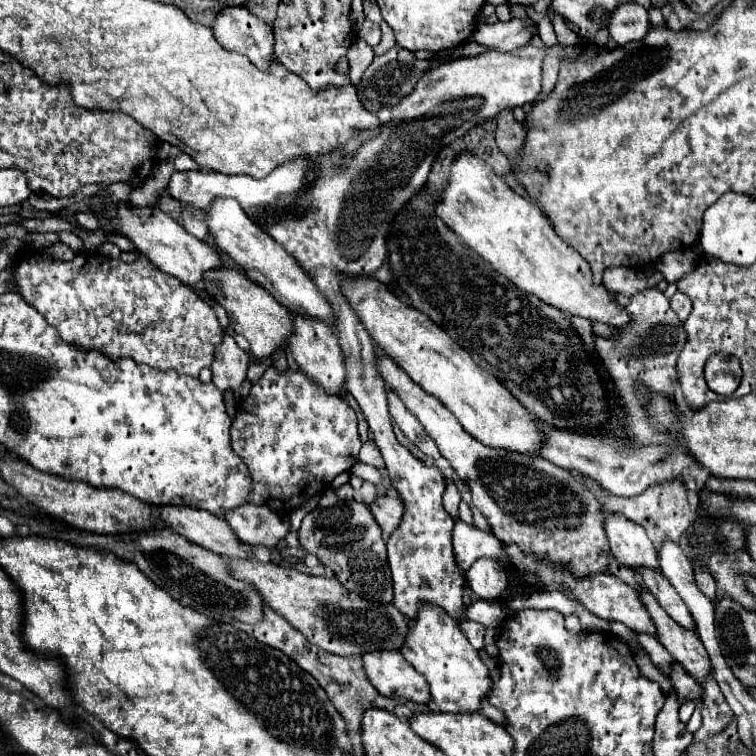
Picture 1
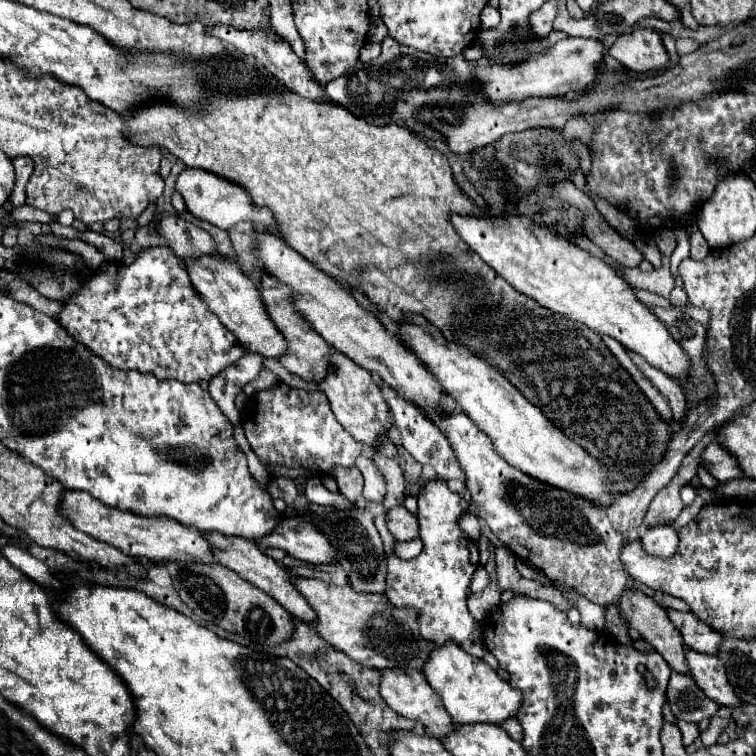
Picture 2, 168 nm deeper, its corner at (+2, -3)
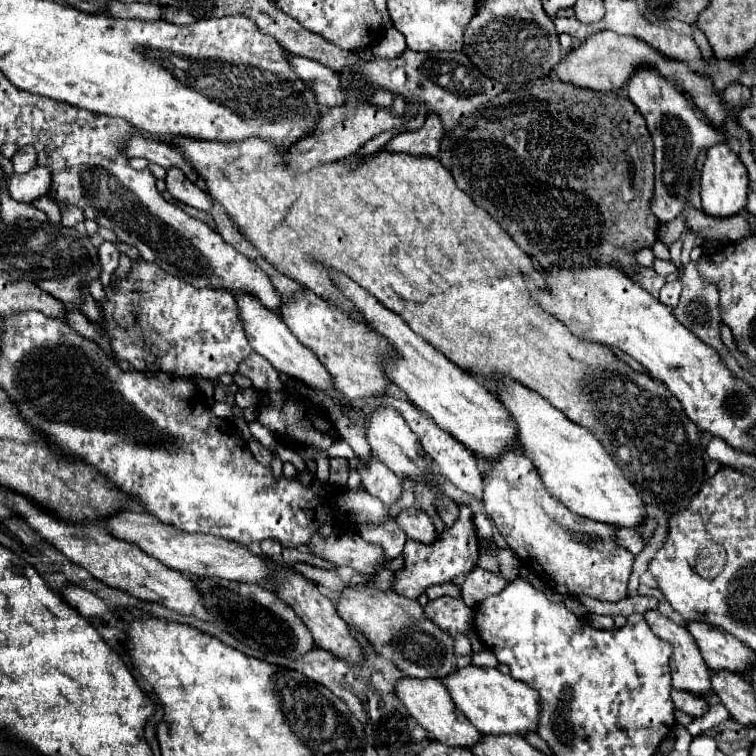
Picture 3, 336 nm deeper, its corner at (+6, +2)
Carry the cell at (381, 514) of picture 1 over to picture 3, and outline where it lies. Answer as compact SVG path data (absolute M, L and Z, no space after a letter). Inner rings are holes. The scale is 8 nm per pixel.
M417 508L403 510L403 512L395 518L395 522L397 522L397 526L407 534L407 538L411 538L411 540L429 544L429 542L433 542L435 536L437 536L431 518L429 518L423 510L417 510Z

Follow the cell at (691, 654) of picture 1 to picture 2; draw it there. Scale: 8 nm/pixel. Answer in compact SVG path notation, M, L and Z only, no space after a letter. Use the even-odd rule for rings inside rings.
M685 647L685 657L691 669L691 677L695 683L703 689L703 693L713 699L715 703L723 707L741 707L739 697L735 695L733 687L729 685L727 671L723 667L723 661L713 655L695 653L689 647Z

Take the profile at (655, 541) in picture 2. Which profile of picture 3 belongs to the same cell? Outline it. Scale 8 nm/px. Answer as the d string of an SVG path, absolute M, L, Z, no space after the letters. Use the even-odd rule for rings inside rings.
M619 528L617 530L617 542L619 542L619 546L627 548L635 556L645 548L641 534L637 530L633 530L633 528Z

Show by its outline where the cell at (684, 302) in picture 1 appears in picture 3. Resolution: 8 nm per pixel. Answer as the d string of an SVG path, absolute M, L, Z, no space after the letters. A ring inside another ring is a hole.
M679 280L667 282L667 284L661 288L659 302L663 302L663 304L669 306L669 308L673 308L673 306L679 302L679 294L681 294L681 282L679 282Z

